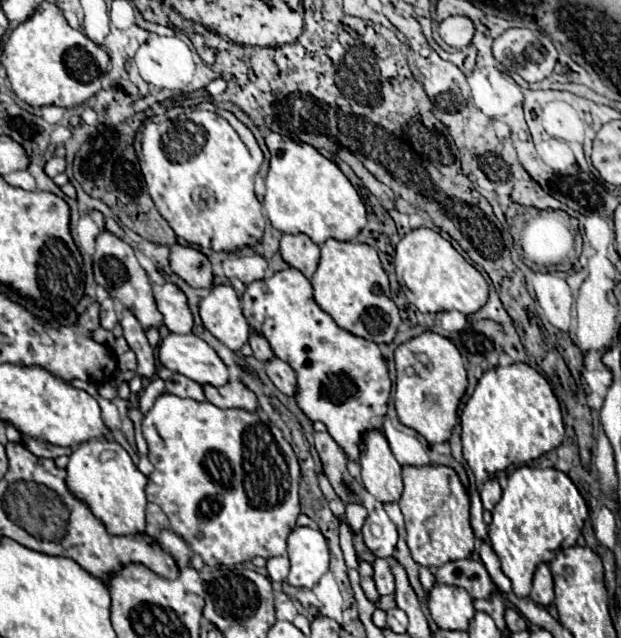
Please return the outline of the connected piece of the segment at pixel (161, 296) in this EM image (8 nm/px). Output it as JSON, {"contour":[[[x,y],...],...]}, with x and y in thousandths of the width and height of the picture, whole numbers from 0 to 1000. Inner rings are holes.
{"contour":[[[267,444],[251,459],[251,481],[261,491],[261,506],[277,522],[306,522],[309,519],[309,491],[300,475],[300,462],[290,459],[280,447]]]}

